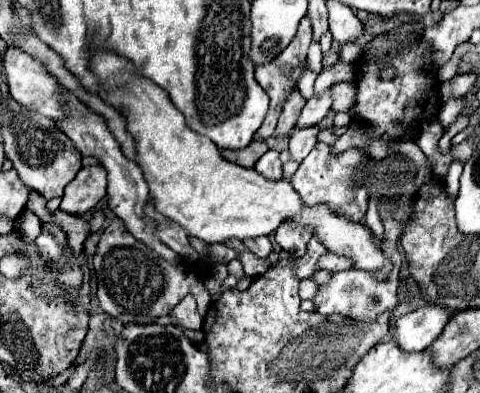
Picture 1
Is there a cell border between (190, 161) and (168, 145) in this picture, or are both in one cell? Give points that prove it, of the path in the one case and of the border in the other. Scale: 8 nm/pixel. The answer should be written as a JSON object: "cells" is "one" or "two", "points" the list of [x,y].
{"cells":"one","points":[[176,158]]}

